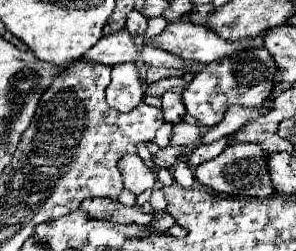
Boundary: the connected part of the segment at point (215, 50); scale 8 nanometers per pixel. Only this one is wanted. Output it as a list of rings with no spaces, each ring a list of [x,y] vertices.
[[[176,22],[168,24],[164,32],[156,38],[150,38],[156,48],[168,50],[172,54],[178,54],[188,60],[200,60],[204,64],[210,64],[224,56],[234,56],[242,50],[250,48],[264,48],[264,34],[250,36],[244,40],[224,40],[214,30],[208,30],[206,26],[196,24],[184,24]]]

